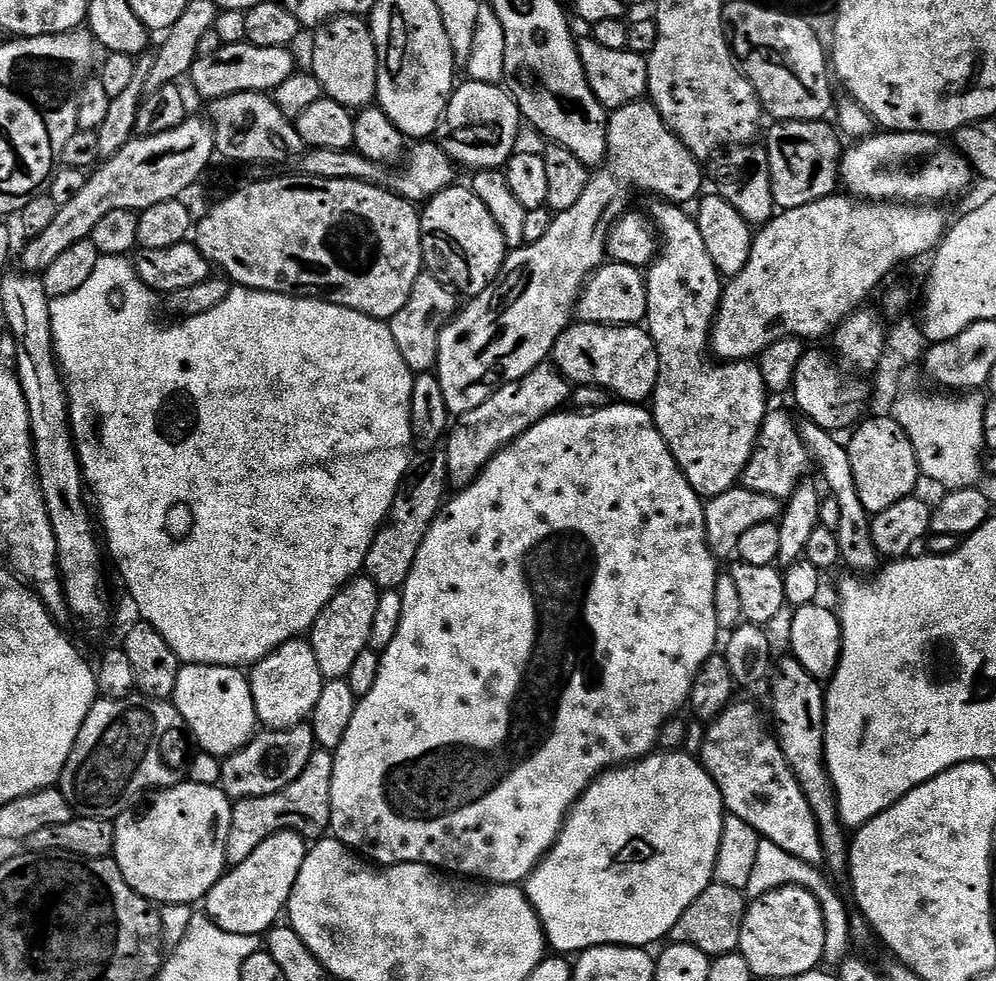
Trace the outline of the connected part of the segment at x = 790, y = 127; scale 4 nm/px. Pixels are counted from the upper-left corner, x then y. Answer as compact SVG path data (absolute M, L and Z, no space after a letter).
M790 120L773 123L768 134L768 177L772 179L772 193L777 209L801 208L807 204L813 204L816 200L825 200L837 191L836 186L841 183L840 161L842 147L836 141L837 133L833 125L816 124L820 122Z

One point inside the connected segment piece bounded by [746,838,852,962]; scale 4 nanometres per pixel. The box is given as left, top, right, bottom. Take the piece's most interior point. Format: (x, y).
(773, 869)

